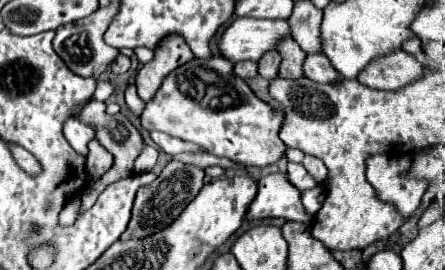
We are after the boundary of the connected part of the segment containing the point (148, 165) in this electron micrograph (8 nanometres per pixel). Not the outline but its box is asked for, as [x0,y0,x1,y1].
[135,146,157,172]

